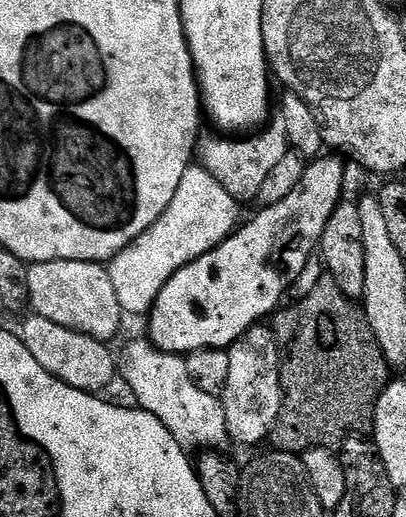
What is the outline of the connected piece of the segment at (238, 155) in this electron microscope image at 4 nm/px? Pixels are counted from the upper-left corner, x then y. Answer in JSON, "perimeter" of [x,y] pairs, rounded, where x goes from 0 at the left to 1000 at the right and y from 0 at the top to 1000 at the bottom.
{"perimeter":[[[690,221],[672,222],[663,240],[626,261],[599,267],[549,263],[530,253],[515,253],[502,251],[490,257],[480,308],[490,323],[512,329],[542,352],[542,360],[549,360],[562,375],[596,395],[606,395],[611,387],[633,385],[663,331],[714,292],[700,228]]]}

